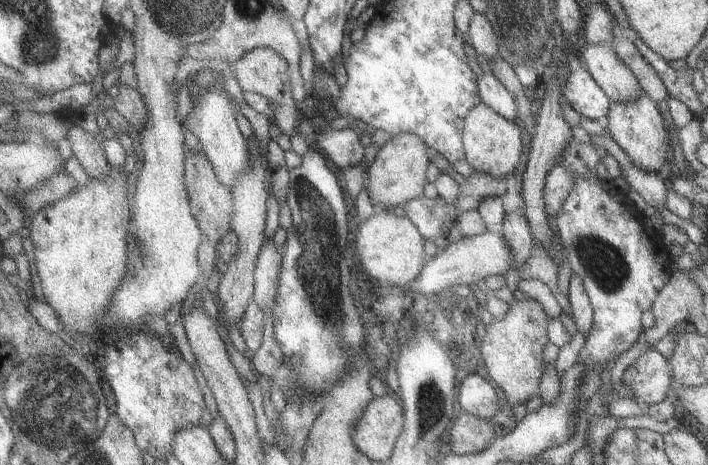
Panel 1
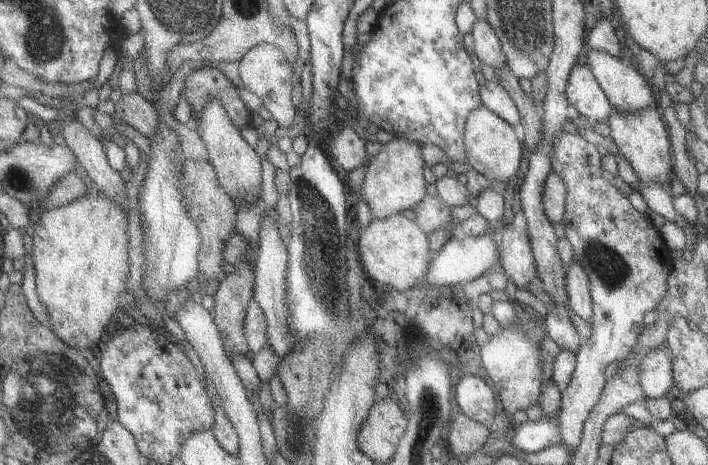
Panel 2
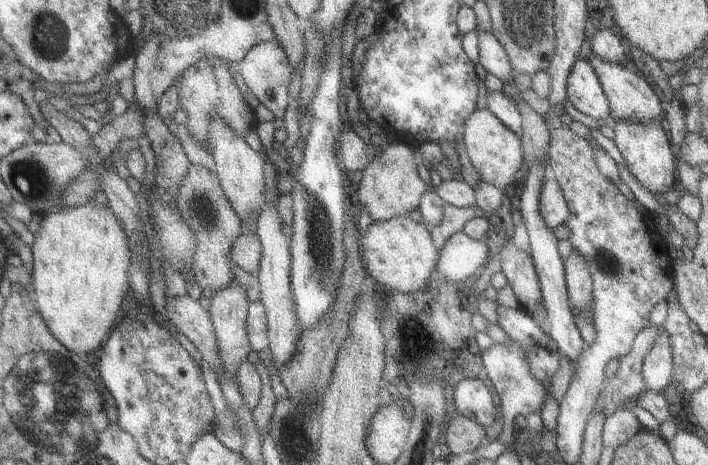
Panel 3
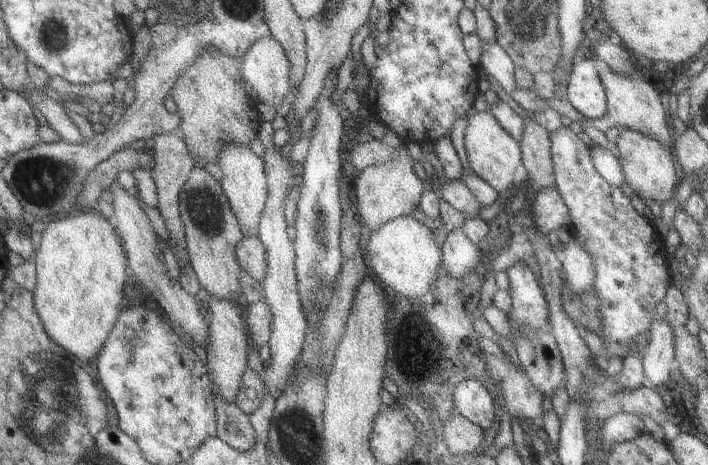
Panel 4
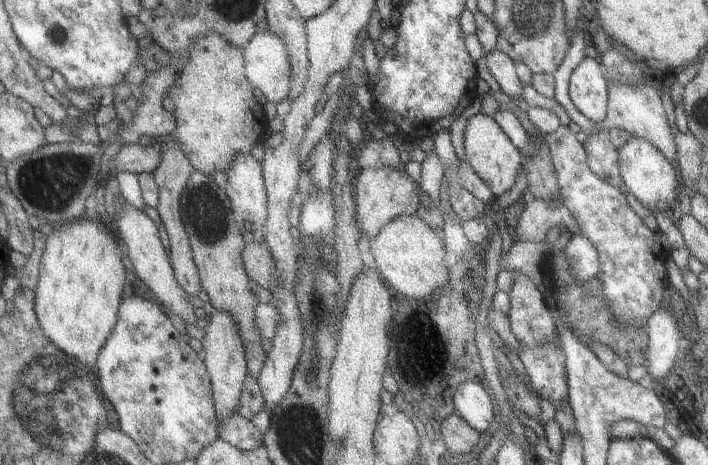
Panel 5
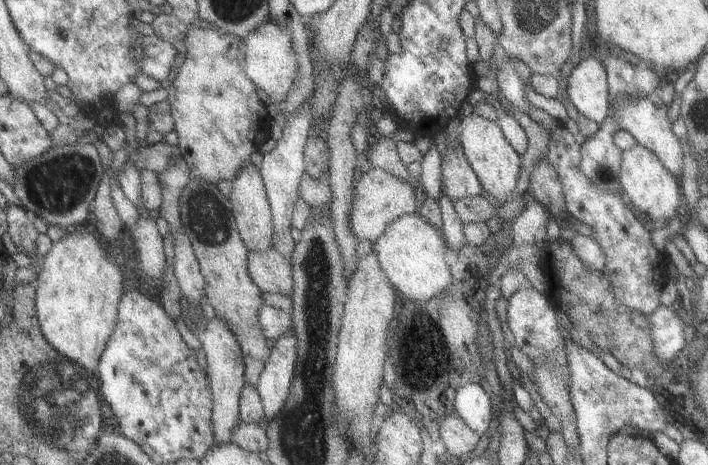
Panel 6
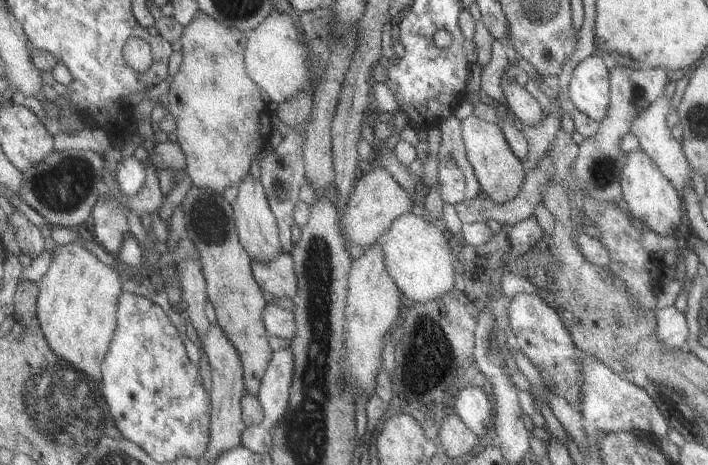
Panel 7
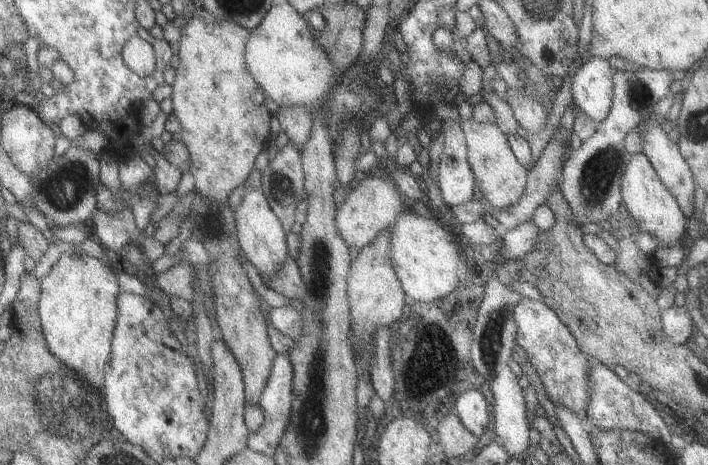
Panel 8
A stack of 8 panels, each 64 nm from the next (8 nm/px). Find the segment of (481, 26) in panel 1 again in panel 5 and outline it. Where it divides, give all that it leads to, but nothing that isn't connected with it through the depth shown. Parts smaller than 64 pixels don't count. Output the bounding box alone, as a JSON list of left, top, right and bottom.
[484,48,524,99]

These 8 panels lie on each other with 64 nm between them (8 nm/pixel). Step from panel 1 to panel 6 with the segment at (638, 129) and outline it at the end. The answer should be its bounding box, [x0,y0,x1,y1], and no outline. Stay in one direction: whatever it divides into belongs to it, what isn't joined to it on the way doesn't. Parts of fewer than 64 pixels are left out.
[618,143,682,226]

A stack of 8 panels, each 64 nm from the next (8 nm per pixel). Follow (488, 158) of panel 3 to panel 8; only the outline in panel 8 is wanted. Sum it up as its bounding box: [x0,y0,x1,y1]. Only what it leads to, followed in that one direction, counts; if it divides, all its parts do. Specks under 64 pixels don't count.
[461,117,527,210]

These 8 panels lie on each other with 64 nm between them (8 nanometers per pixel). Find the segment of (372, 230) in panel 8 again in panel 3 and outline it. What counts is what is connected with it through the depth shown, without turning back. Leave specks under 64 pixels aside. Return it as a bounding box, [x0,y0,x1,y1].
[353,140,426,224]

